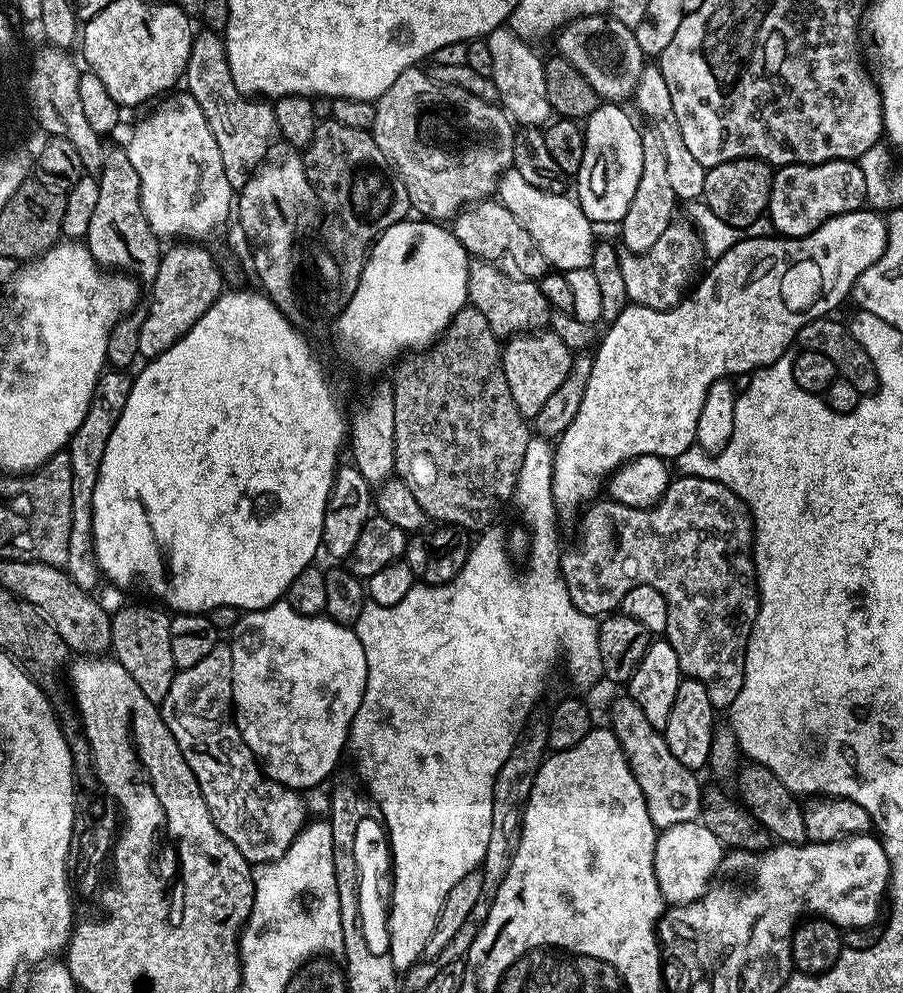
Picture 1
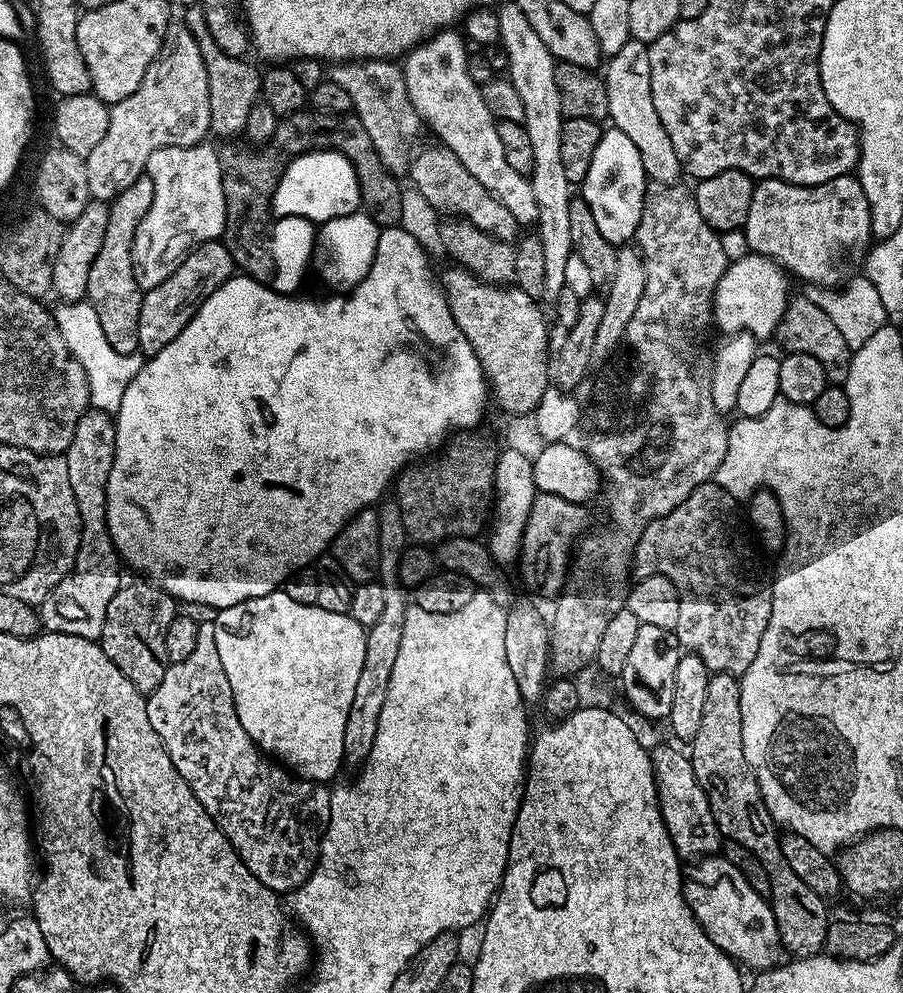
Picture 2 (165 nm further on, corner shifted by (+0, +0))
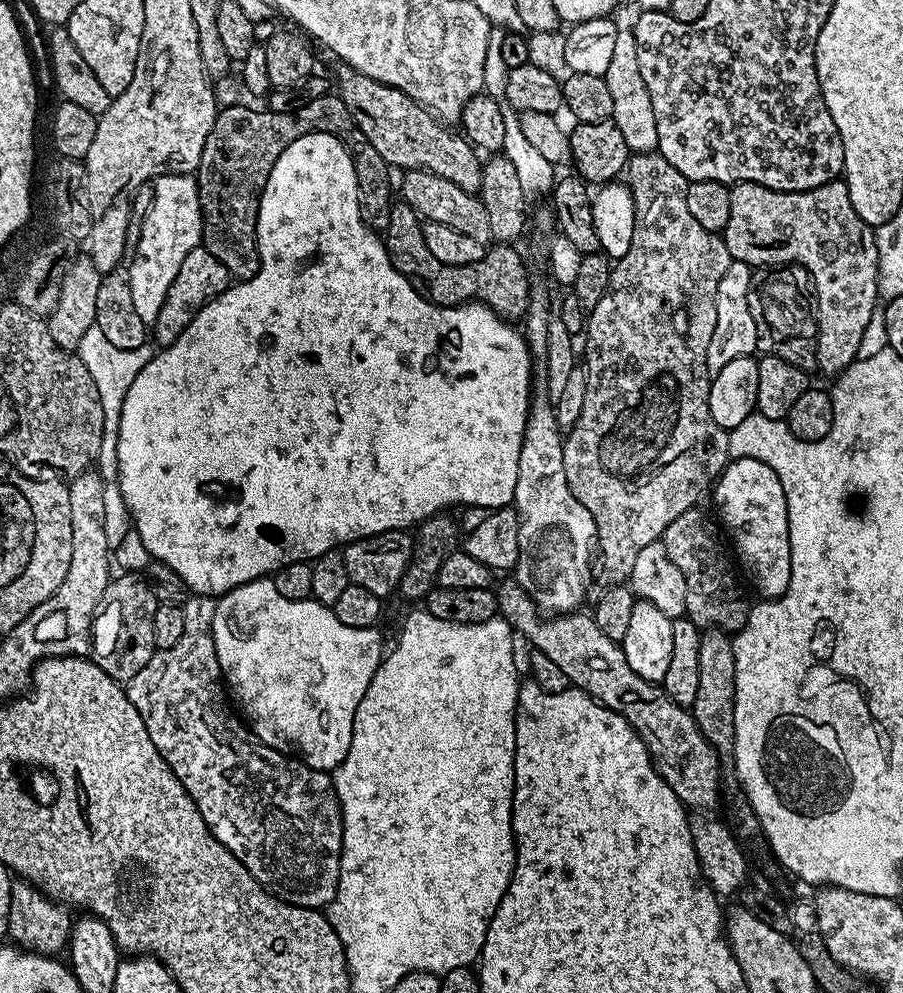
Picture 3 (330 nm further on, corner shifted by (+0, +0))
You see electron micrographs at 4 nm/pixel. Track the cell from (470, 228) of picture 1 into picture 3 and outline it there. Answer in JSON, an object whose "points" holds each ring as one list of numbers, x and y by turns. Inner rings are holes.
{"points":[[350,67,341,69,334,76,335,83,340,83,338,95,346,102,346,110,350,110,358,130,370,138,374,150,378,150,393,169,433,172,462,190,479,193,484,173,482,156,459,131,441,122,414,98,402,94,402,90,363,76]]}

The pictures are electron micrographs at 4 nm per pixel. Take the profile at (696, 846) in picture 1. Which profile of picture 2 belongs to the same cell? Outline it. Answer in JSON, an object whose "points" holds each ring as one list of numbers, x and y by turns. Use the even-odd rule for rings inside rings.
{"points":[[720,854,705,856,693,867,696,869,692,872,692,881,684,884,684,900,688,909,710,942,731,956,737,965,755,970,774,968,781,963,782,945,772,905,756,893,750,882,746,882,743,867,736,865,735,868,722,857]]}

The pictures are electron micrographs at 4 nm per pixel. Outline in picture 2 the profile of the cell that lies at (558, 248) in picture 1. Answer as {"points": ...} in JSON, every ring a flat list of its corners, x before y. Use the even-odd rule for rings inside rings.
{"points":[[441,30,407,53,402,60,402,69,410,102,421,121,436,131,440,139,437,141,456,155,458,162,462,162,462,166,466,166,466,170,470,170,470,174,474,174,474,178,478,178,478,182,482,182,482,186,514,214,520,225,535,225,539,218,538,203,534,200,531,182,525,173,514,170,514,166,506,162,496,129,498,121,483,102,481,85,470,78,470,49,467,47,469,45,459,31]]}

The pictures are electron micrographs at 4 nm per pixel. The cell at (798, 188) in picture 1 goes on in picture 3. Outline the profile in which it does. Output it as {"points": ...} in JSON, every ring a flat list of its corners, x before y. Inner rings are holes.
{"points":[[837,178,817,188,811,188,805,192,775,192,761,184,741,180,731,185,730,194,730,222,726,222,723,230,723,238,730,250,733,260,741,260,753,266,783,266,785,264,799,264,808,271,812,277,814,299,818,313,818,331,816,334,816,368,824,371,829,378,835,377,844,371,853,360,861,355,860,343,864,340,864,331,872,324,872,311,876,308,878,293,876,283,878,282,878,246,876,245,876,233,873,225,864,219,861,209,854,202,850,202,850,190,843,179]]}

